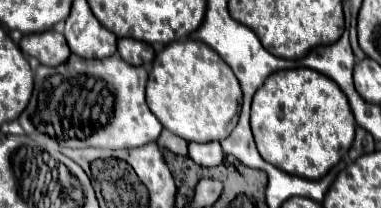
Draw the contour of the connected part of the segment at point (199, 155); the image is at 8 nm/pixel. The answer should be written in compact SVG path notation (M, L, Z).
M209 141L209 143L189 143L189 157L201 165L201 167L215 167L223 161L225 153L219 145L219 141Z

